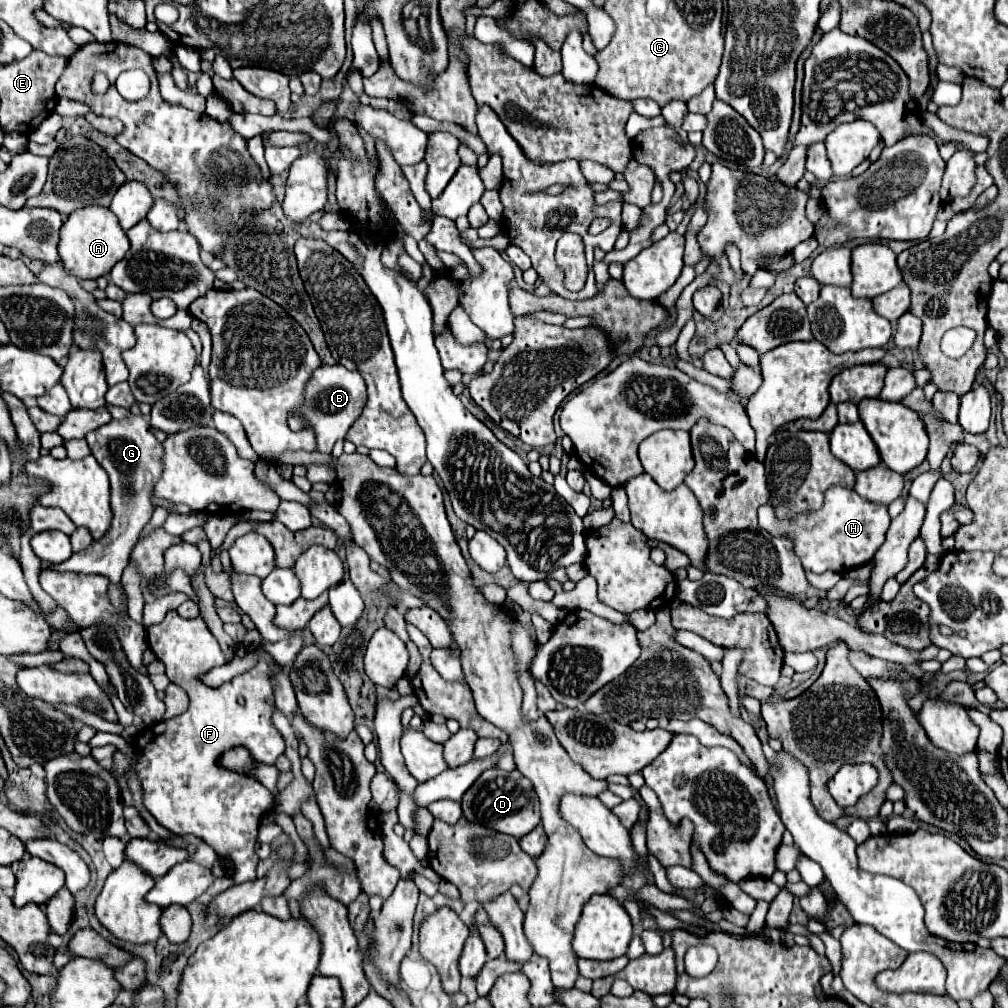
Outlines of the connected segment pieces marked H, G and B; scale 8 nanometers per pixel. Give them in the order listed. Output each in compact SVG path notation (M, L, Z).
M830 487L826 491L826 499L820 511L800 515L794 521L776 521L772 507L760 507L758 519L762 529L784 535L794 541L794 551L804 563L804 569L810 569L814 573L824 571L836 571L844 573L848 569L860 567L874 559L874 553L884 543L884 535L890 527L890 515L886 505L876 505L866 499L862 499L856 491L850 491L846 487Z
M132 415L124 421L110 421L108 425L92 431L86 435L86 441L92 449L92 455L96 461L106 469L110 475L110 487L112 487L112 525L106 531L106 537L100 541L92 541L90 547L84 551L74 553L70 559L66 559L62 565L50 565L58 571L78 571L78 573L100 573L108 575L114 585L108 591L111 603L123 615L126 614L122 604L121 588L116 585L120 581L122 569L126 567L130 553L134 545L138 543L138 537L142 529L148 525L154 505L152 505L152 491L162 475L162 457L164 449L162 443L154 437L150 425L142 419Z
M320 365L306 385L304 405L302 405L300 413L290 415L288 425L292 431L300 431L304 427L304 423L310 421L312 429L316 433L318 451L332 453L334 443L338 439L344 439L350 425L360 417L366 399L368 399L366 383L358 371L348 371L344 365Z

